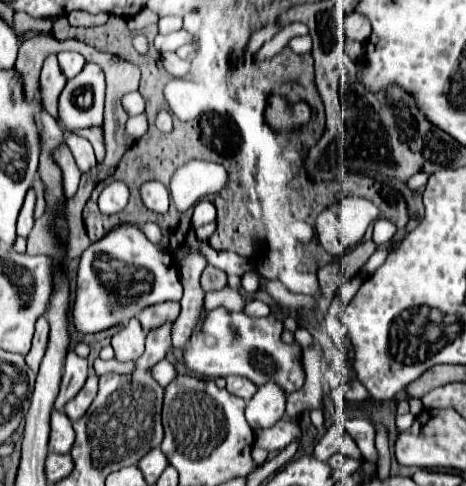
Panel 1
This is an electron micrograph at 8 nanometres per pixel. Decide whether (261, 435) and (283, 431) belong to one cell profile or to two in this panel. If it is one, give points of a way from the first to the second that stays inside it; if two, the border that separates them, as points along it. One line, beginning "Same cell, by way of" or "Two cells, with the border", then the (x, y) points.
Same cell, by way of (272, 435)

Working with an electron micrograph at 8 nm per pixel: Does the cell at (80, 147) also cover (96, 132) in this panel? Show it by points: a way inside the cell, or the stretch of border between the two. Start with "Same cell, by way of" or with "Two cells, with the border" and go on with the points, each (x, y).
Two cells, with the border (73, 133), (80, 135), (81, 137), (85, 137), (85, 139), (88, 139), (91, 142), (92, 148), (94, 149), (96, 155), (96, 160), (98, 162)

